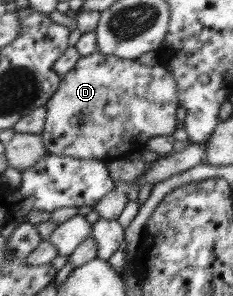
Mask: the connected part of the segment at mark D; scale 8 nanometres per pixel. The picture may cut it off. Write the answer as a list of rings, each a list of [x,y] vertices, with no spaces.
[[[96,51],[81,56],[68,74],[61,76],[61,84],[46,107],[42,141],[52,154],[79,159],[98,159],[104,162],[128,159],[131,154],[143,150],[154,136],[172,135],[176,130],[178,86],[170,71],[160,64],[147,66],[140,61],[118,58]]]

